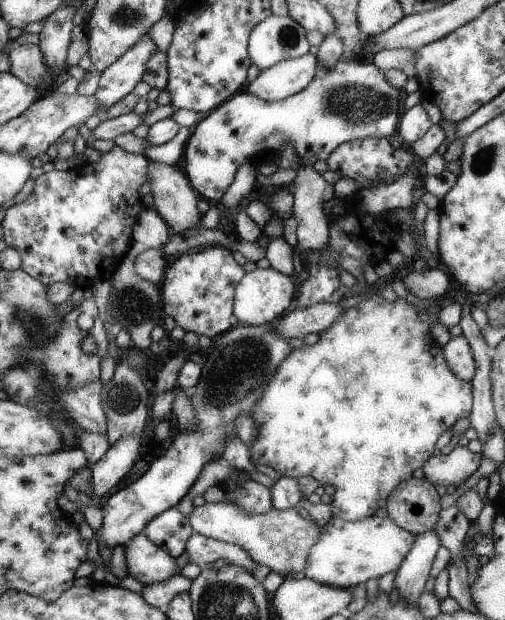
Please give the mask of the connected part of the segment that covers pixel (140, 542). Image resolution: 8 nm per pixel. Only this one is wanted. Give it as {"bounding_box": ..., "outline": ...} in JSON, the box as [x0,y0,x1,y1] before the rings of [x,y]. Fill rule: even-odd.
{"bounding_box":[124,532,180,585],"outline":[[[143,532],[124,544],[124,554],[128,574],[143,585],[167,581],[167,577],[180,573],[176,558],[151,543]]]}

